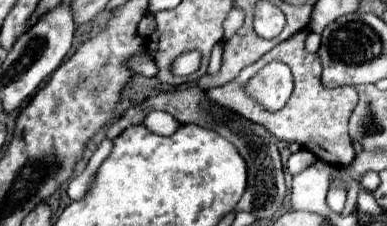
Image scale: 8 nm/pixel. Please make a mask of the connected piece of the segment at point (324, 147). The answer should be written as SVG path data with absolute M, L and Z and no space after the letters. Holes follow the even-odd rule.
M298 31L292 37L288 37L286 41L280 41L260 61L242 69L234 81L230 81L222 87L210 89L208 97L214 99L216 103L222 103L224 107L230 107L232 111L242 113L246 119L266 127L274 137L278 137L282 141L288 141L288 143L298 141L304 149L312 151L322 161L326 161L326 159L350 159L350 161L354 161L354 147L350 145L350 139L348 139L348 109L356 107L358 93L354 87L348 87L348 85L326 89L320 83L320 57L318 57L318 53L308 53L304 49L304 41L306 41L308 33L310 31ZM274 59L286 63L292 69L294 93L288 99L288 103L282 107L282 111L268 113L268 111L262 111L262 107L258 107L258 103L254 103L244 93L244 85L256 71L260 71L260 67L264 67L266 63L270 63ZM316 149L318 149L318 153L316 153Z

